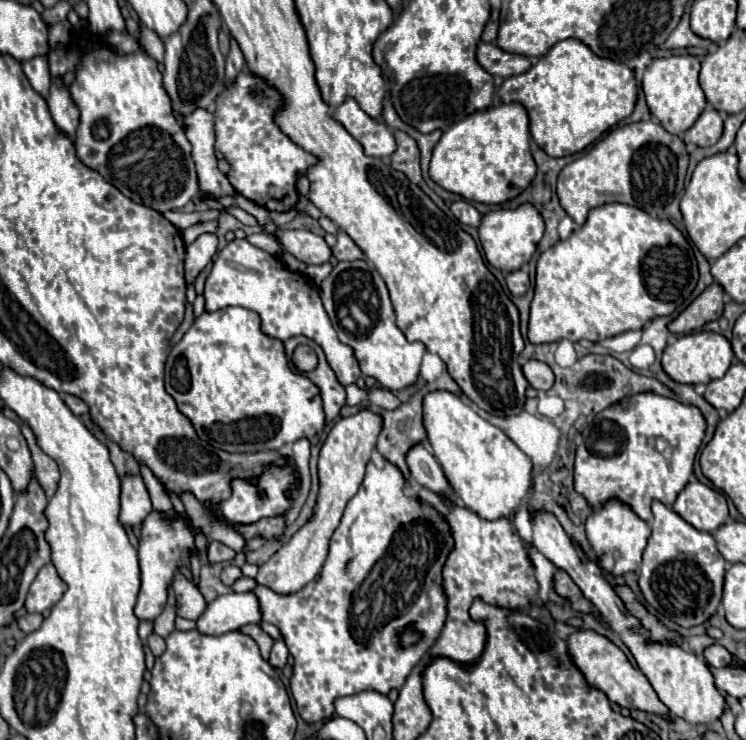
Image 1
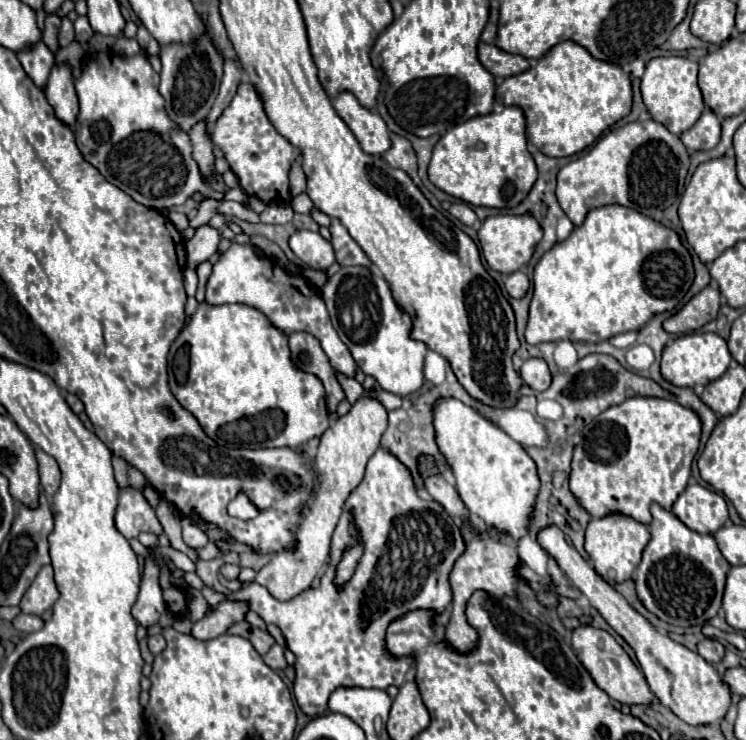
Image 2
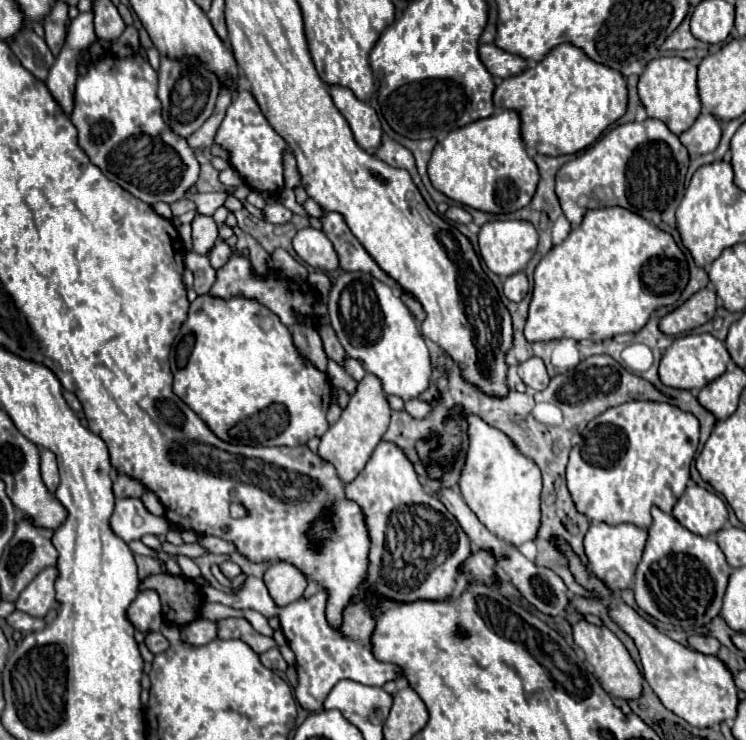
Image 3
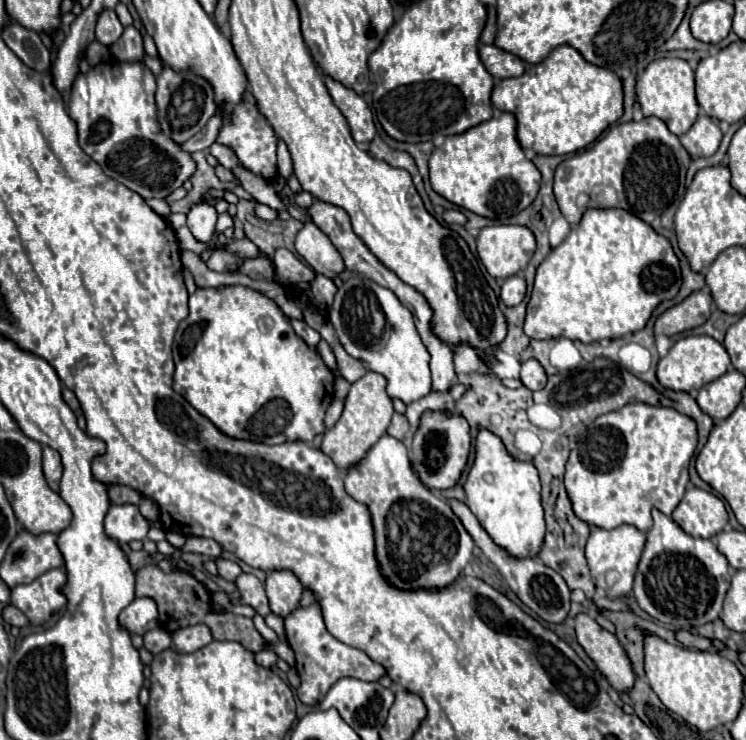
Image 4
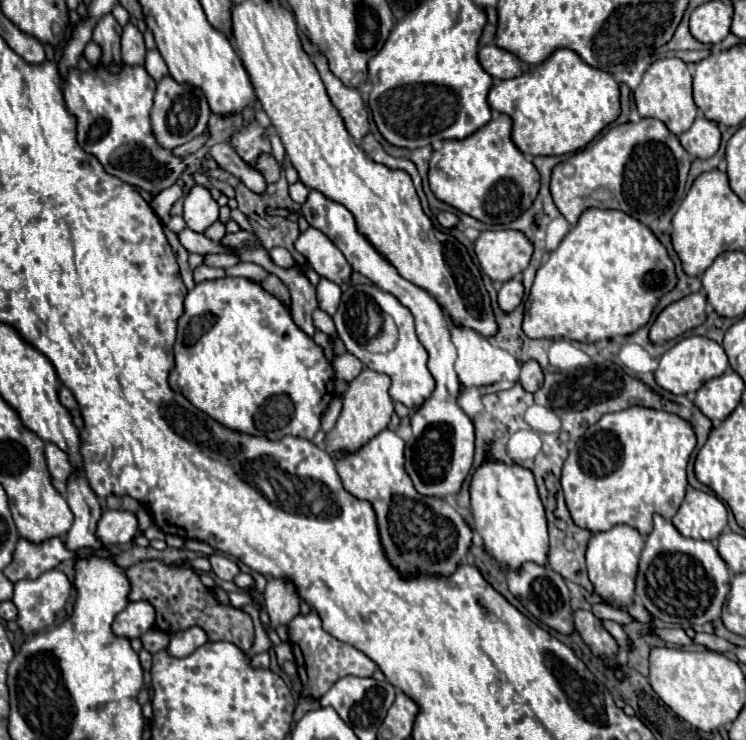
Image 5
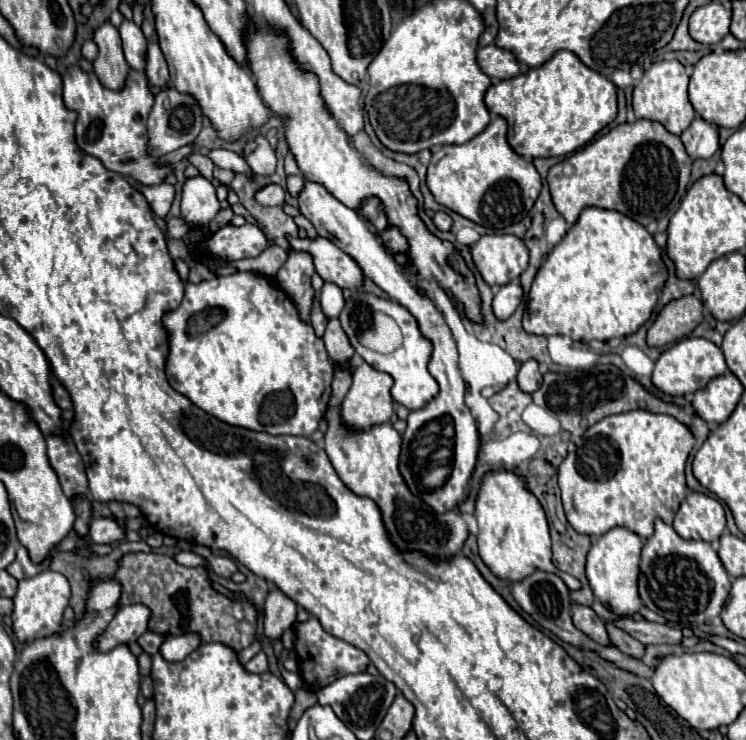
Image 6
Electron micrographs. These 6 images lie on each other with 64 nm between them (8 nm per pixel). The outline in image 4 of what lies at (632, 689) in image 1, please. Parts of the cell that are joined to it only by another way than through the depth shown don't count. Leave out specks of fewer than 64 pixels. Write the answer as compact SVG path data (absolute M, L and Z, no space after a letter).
M588 614L576 616L574 630L578 644L592 658L598 672L604 674L608 684L616 692L628 692L628 688L632 688L632 684L636 682L636 674L618 638L612 632L600 628Z

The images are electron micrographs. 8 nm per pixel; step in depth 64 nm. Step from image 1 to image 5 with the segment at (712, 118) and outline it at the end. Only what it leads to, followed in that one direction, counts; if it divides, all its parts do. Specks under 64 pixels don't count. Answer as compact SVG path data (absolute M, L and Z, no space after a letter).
M702 114L694 120L690 130L680 136L684 150L692 158L710 158L718 152L720 146L720 130L714 122L704 118Z

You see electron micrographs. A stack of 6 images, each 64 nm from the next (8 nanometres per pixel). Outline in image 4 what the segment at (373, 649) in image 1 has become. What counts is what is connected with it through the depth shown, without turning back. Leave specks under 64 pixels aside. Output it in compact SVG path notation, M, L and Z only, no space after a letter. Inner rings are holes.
M384 434L370 448L366 458L344 476L344 484L346 484L346 492L354 500L366 504L370 510L374 540L376 540L376 560L378 560L380 574L384 576L388 584L400 590L410 590L410 592L440 590L440 588L448 588L464 574L464 568L472 560L474 542L464 530L464 526L460 524L460 520L450 510L448 502L432 496L424 488L424 484L416 480L416 472L412 472L412 464L408 460L408 450L400 440ZM240 574L236 578L236 586L240 590L238 596L232 596L232 604L248 604L252 606L258 614L262 616L268 616L270 614L270 604L268 604L268 596L266 596L266 590L264 590L264 584L252 576L252 574ZM314 600L310 606L298 606L294 612L290 612L284 618L284 628L286 628L286 638L288 644L292 646L296 654L296 670L300 676L300 688L296 690L298 698L306 706L318 706L320 700L324 700L326 692L336 684L340 678L358 678L364 682L378 682L382 676L386 676L386 668L378 662L374 662L364 650L342 644L336 640L324 626L322 610L318 600Z

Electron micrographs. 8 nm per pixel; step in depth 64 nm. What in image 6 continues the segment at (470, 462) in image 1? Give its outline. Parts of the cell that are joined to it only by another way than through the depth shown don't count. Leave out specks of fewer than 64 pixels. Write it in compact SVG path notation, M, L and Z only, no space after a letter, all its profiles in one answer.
M510 470L486 472L480 480L480 490L476 496L474 508L478 520L478 550L484 564L498 576L508 582L516 582L532 574L534 570L546 570L558 574L571 590L581 588L579 580L560 572L552 564L550 552L550 534L548 522L538 498L526 486L526 480Z

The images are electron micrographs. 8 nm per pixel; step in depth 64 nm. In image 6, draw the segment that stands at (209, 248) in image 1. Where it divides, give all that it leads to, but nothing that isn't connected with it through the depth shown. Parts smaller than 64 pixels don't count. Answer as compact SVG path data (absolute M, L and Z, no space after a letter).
M204 176L188 178L182 188L182 218L192 230L200 230L218 214L216 188Z

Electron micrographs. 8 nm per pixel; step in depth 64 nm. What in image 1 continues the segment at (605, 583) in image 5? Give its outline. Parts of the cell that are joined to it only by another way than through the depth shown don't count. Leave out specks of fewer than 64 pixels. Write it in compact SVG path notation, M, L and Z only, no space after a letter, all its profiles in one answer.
M610 498L588 516L586 536L590 540L592 550L600 558L600 568L612 576L622 576L640 568L642 552L650 536L650 526L642 518L638 518L628 504L620 502L618 498Z

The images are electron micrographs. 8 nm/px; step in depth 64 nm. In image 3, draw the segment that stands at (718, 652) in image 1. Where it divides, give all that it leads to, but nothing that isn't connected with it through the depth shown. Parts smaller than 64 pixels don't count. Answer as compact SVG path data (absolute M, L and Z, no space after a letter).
M690 636L688 644L706 656L716 656L720 650L720 642L712 636Z

